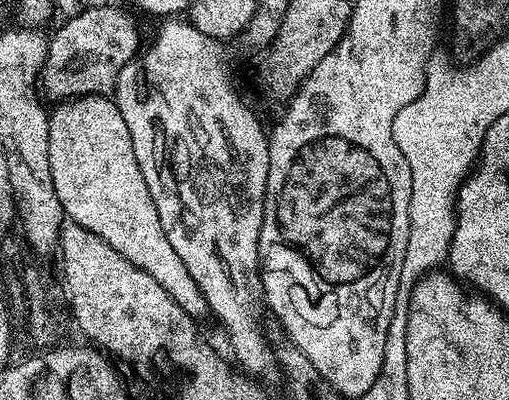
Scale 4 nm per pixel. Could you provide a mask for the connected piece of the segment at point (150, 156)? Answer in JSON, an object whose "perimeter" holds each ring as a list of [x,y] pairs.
{"perimeter":[[[172,16],[156,30],[156,39],[143,47],[142,53],[133,58],[120,69],[120,76],[116,81],[114,101],[117,108],[122,112],[122,120],[126,120],[126,128],[130,128],[130,140],[134,144],[134,156],[138,156],[138,168],[142,168],[142,176],[146,176],[146,188],[150,188],[150,196],[154,196],[154,208],[158,208],[158,220],[162,220],[162,228],[166,232],[166,240],[178,252],[182,264],[186,264],[186,272],[194,276],[194,282],[202,292],[206,300],[211,317],[216,317],[224,325],[228,333],[228,342],[232,345],[231,357],[249,375],[261,376],[260,374],[277,373],[278,359],[273,347],[268,346],[268,338],[264,335],[264,326],[256,314],[265,313],[264,283],[260,268],[260,233],[262,232],[262,216],[264,215],[264,197],[266,196],[266,180],[270,168],[270,156],[268,155],[269,135],[264,132],[263,126],[256,119],[255,114],[248,108],[247,104],[240,99],[236,86],[232,83],[232,62],[228,59],[228,50],[219,38],[211,38],[203,35],[195,29],[190,21],[181,20]]]}

